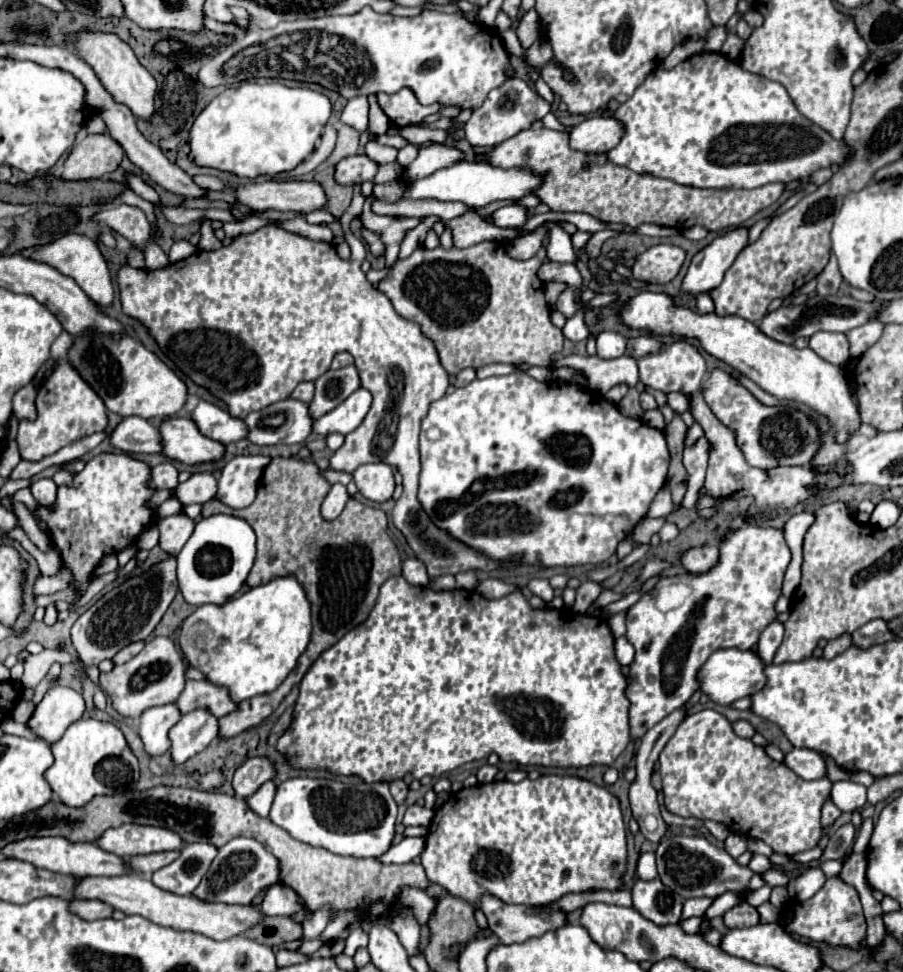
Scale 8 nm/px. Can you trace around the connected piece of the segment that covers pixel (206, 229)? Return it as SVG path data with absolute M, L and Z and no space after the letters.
M202 218L201 232L203 232L203 247L197 247L198 250L212 251L223 246L221 240L215 236L208 218Z

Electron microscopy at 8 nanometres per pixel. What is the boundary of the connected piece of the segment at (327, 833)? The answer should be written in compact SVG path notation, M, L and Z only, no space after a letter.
M292 778L290 790L278 790L270 820L278 826L282 826L292 838L306 842L310 846L320 846L330 850L332 854L340 856L354 856L354 858L380 858L386 854L392 846L392 840L396 836L396 802L390 794L390 788L386 782L340 782L332 778Z

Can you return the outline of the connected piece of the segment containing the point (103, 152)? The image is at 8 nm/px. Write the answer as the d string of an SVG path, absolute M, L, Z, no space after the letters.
M86 134L64 162L64 180L102 178L120 166L124 152L110 134Z

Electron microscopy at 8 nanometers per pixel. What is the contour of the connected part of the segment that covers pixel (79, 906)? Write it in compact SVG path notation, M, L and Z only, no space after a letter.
M72 900L70 910L84 920L98 920L98 918L112 918L112 908L98 900Z

